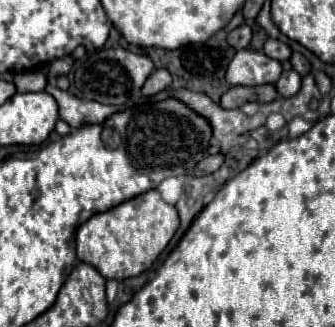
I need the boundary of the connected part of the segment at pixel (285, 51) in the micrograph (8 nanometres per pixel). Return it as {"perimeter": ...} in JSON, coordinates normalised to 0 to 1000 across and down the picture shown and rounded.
{"perimeter":[[[797,116],[785,159],[797,171],[809,171],[815,183],[833,183],[833,190],[851,190],[869,177],[869,147],[857,135],[845,135],[839,122],[821,122],[821,116]]]}

